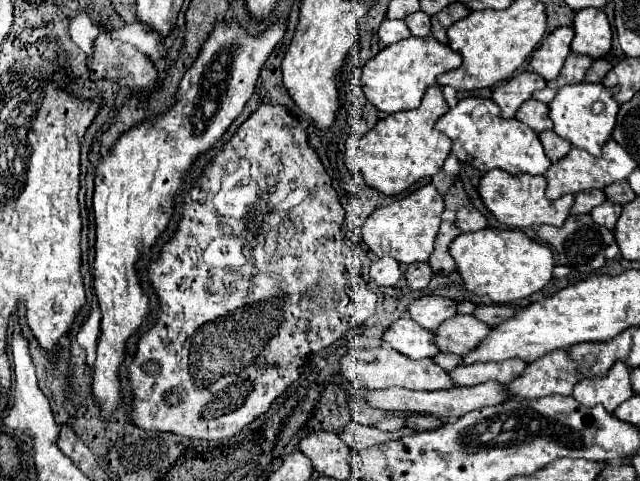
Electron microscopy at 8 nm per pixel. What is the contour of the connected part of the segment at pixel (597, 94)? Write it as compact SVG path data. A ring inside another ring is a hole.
M579 83L561 87L555 99L549 103L549 109L551 109L549 119L553 121L553 131L561 139L567 139L571 145L599 157L603 143L611 137L611 131L615 127L619 105L613 99L612 90L603 87L601 83Z

